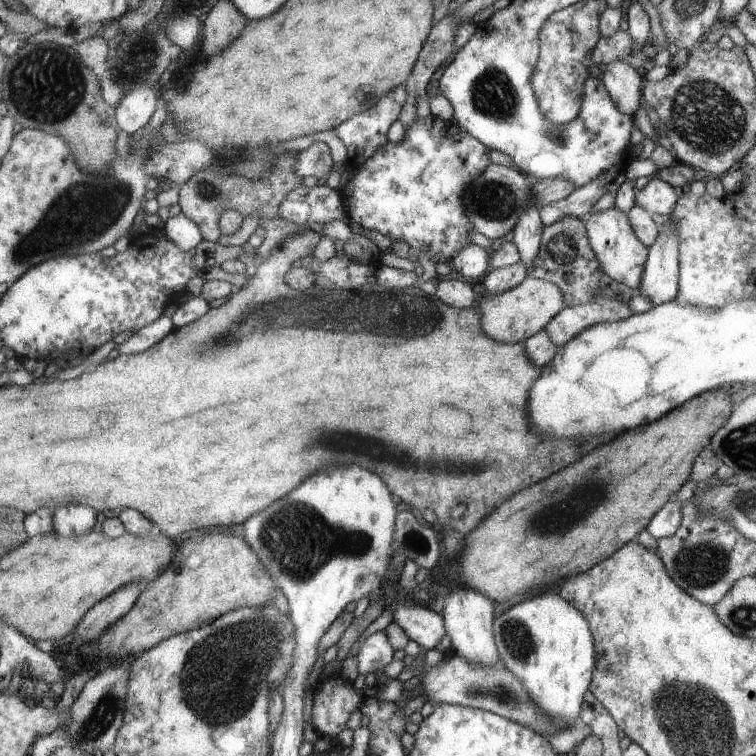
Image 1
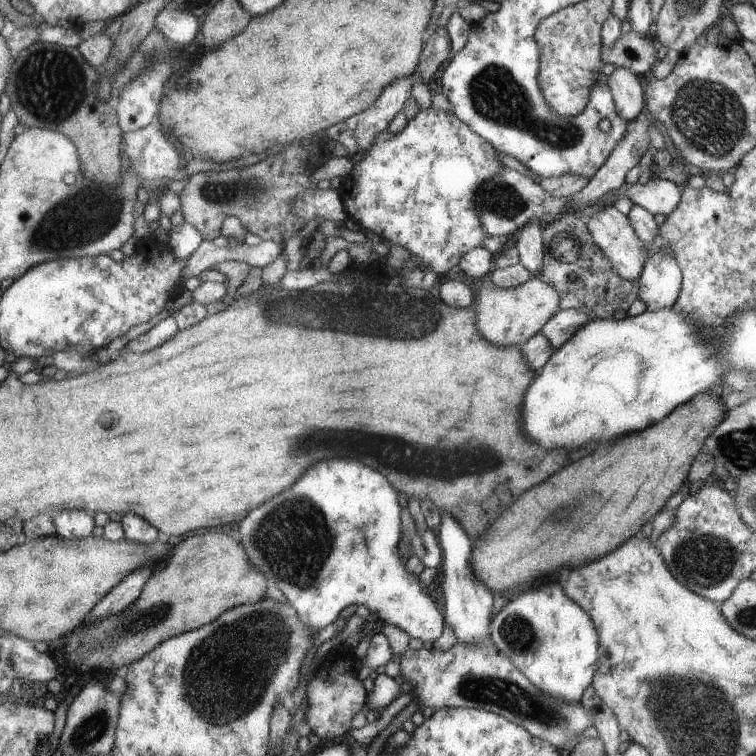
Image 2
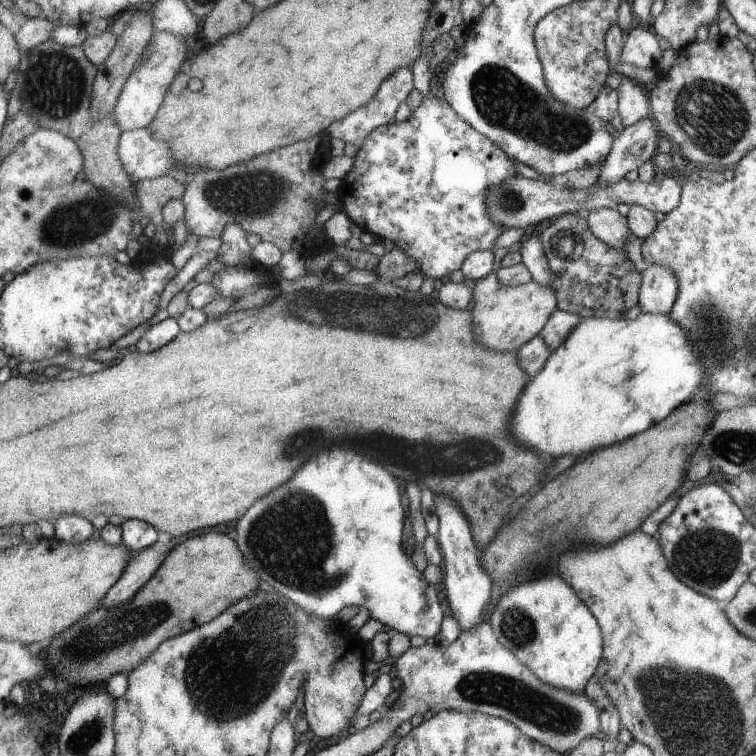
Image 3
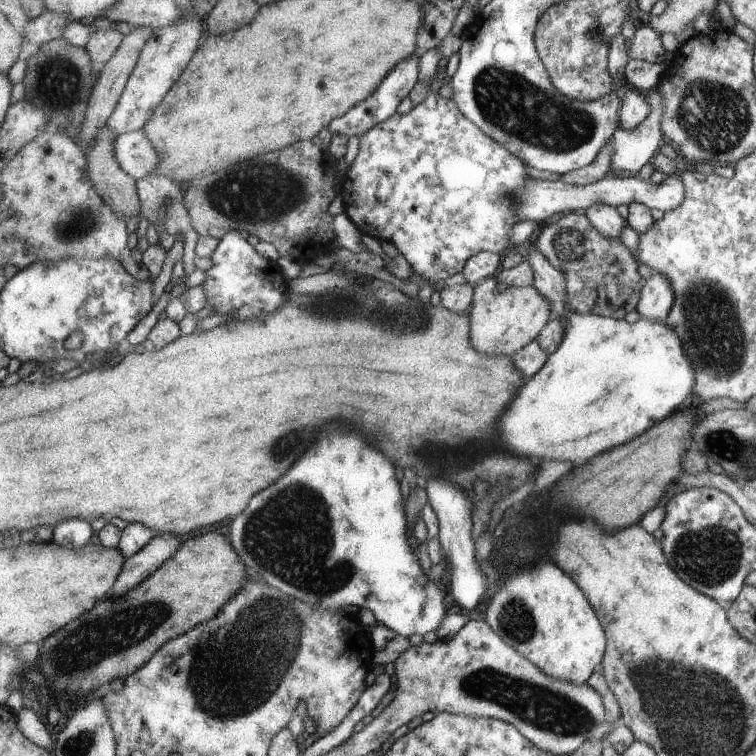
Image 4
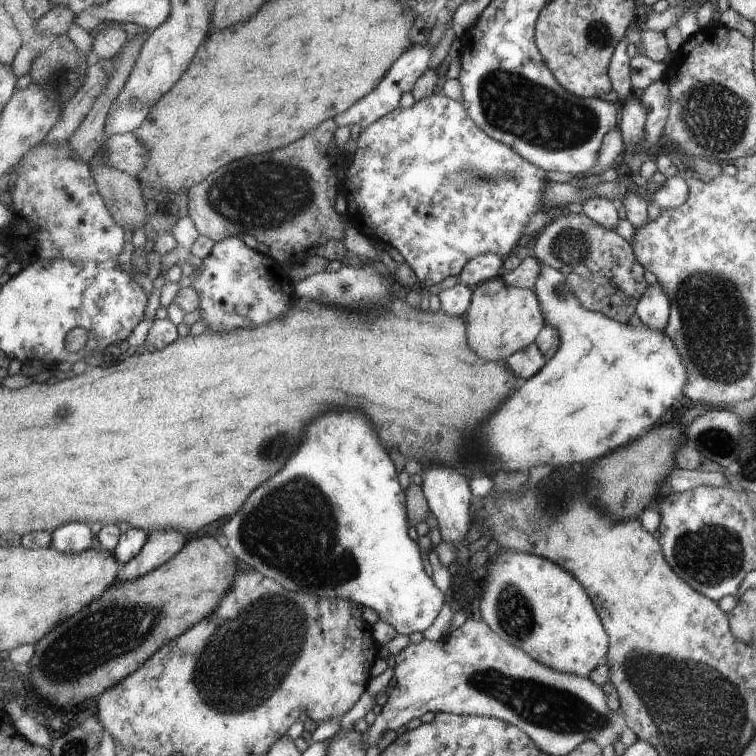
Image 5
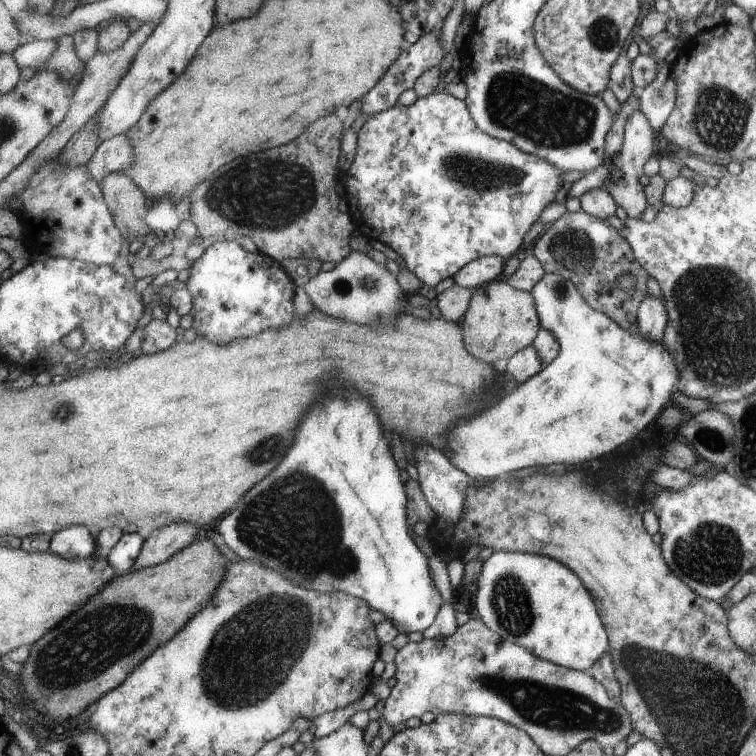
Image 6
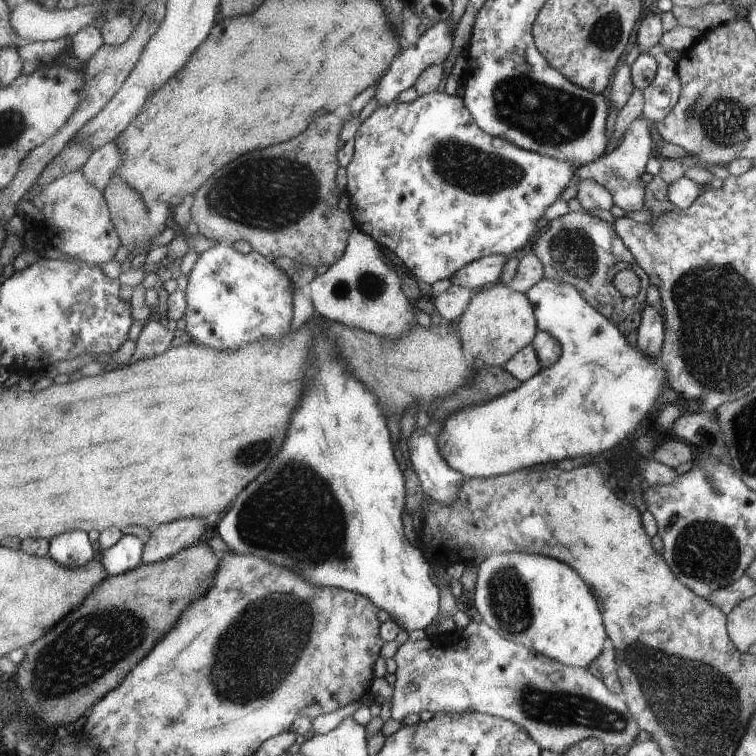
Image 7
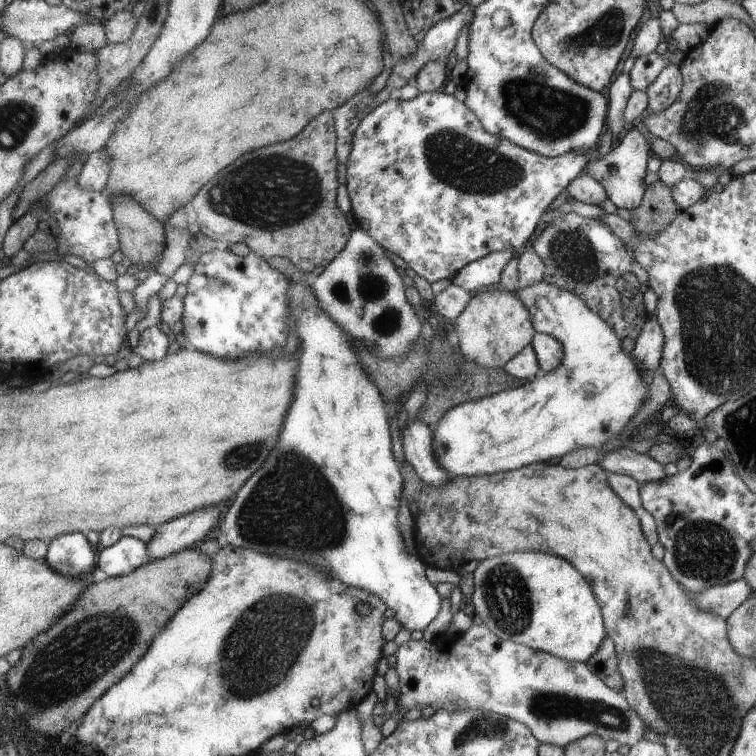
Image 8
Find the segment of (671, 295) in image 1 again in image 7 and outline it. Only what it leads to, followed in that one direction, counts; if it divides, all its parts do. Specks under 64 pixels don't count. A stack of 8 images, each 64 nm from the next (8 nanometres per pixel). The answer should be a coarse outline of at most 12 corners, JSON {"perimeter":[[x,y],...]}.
{"perimeter":[[648,304],[635,330],[635,347],[657,356],[665,331],[661,311]]}

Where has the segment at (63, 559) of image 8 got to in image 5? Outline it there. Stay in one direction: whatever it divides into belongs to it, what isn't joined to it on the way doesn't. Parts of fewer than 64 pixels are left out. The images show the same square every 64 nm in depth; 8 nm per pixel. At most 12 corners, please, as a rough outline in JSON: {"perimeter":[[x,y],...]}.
{"perimeter":[[63,524],[52,546],[62,553],[92,546],[89,524]]}

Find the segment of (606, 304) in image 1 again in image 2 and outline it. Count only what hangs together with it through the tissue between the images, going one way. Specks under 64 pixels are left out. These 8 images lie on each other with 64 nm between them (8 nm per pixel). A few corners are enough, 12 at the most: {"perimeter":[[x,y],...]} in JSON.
{"perimeter":[[559,309],[540,333],[553,350],[589,318],[584,312]]}

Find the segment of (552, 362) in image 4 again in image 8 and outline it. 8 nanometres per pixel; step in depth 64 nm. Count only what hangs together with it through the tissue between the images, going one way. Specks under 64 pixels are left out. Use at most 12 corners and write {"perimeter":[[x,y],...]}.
{"perimeter":[[513,290],[549,372],[444,412],[455,477],[605,449],[649,380],[575,293]]}

